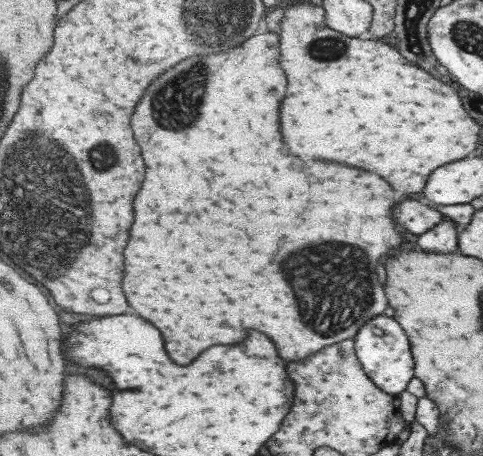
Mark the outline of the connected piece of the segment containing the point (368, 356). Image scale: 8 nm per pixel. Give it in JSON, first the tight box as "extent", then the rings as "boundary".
{"extent":[354,317,415,395],"boundary":[[[376,317],[374,321],[370,321],[370,325],[363,325],[358,331],[358,335],[354,338],[355,349],[358,359],[362,362],[362,367],[369,374],[370,379],[376,383],[375,385],[382,389],[382,392],[390,393],[390,395],[400,395],[409,389],[409,383],[415,376],[414,357],[410,351],[410,341],[406,331],[402,329],[402,325],[392,319],[392,317]]]}

